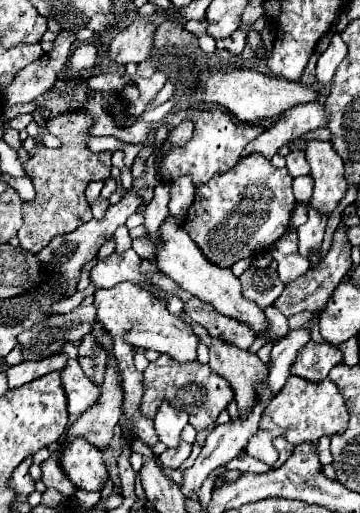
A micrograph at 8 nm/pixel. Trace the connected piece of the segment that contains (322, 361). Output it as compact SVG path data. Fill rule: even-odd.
M309 341L299 351L299 357L297 357L295 365L291 367L291 373L299 375L303 379L309 379L309 381L321 381L329 375L331 367L341 363L341 359L343 359L343 355L335 345L331 345L331 343L317 345L317 343Z

